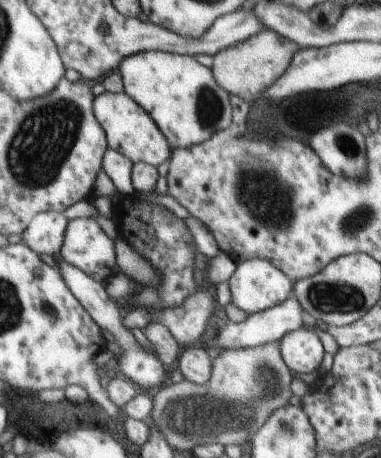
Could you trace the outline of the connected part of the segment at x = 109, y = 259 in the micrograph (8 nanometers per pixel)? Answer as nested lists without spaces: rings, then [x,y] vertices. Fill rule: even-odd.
[[[79,217],[68,220],[64,241],[60,250],[61,256],[85,274],[103,283],[106,278],[120,272],[116,263],[115,240],[109,239],[93,217]]]

